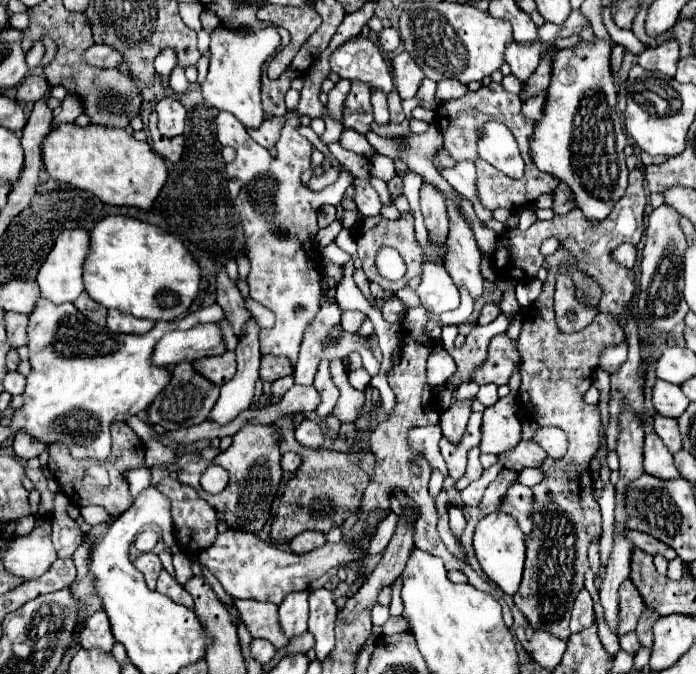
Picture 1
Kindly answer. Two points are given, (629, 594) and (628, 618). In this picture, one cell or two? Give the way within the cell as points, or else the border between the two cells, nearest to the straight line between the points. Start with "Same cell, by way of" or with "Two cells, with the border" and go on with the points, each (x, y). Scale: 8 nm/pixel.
Same cell, by way of (634, 606)

